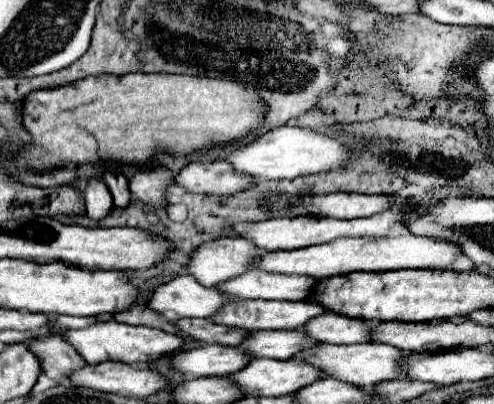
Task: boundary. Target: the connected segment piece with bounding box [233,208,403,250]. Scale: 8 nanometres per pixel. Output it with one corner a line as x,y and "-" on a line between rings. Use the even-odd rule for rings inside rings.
385,210
381,214
375,214
371,218
355,218
355,220
337,220
337,218
317,218
317,216
295,216
295,218
269,218
261,222
241,222
233,226
233,232
239,238
247,238
251,244
263,250
295,250
295,248
307,248
315,244
325,244
335,238
353,238
353,236
367,236
367,238
379,238
387,236
391,228
403,226
403,216
397,214
397,210

